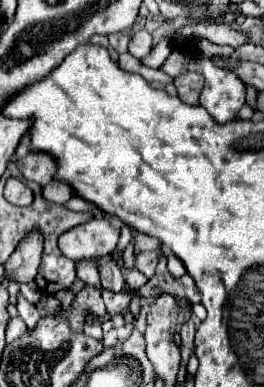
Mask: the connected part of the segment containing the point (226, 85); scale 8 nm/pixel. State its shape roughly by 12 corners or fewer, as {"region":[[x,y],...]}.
{"region":[[209,58],[188,69],[204,77],[200,105],[216,123],[236,119],[244,83]]}

